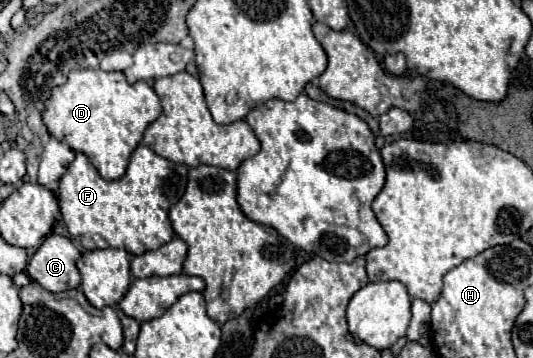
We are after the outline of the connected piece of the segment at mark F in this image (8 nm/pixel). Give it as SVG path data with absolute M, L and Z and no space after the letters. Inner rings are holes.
M141 144L131 154L125 176L109 182L99 176L85 154L77 152L67 174L59 180L57 190L61 214L71 240L81 242L85 250L123 248L131 256L161 248L175 236L169 222L169 208L183 196L187 172L189 168L185 164L165 160Z

